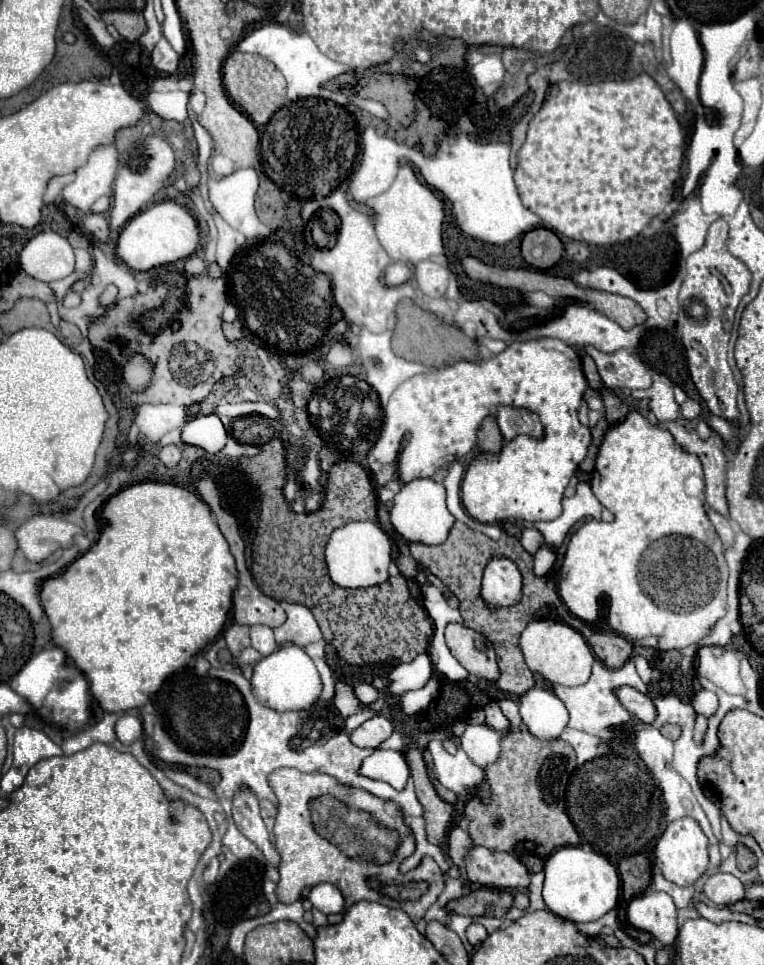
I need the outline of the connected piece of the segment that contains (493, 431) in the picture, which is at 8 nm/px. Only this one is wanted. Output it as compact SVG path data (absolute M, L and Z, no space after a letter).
M493 416L485 418L481 430L479 430L479 452L489 452L489 454L499 454L503 448L503 436L499 432L499 426Z

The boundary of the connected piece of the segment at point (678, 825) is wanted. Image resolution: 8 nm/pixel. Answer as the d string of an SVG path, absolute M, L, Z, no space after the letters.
M683 816L679 820L673 820L667 824L661 840L655 846L655 868L661 870L661 874L677 884L677 886L691 886L695 884L709 866L709 850L707 850L707 836L703 834L697 820L691 816Z

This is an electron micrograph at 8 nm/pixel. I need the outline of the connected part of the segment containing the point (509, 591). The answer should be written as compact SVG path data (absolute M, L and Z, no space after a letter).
M492 558L483 574L481 596L489 608L511 606L521 600L521 572L508 558Z

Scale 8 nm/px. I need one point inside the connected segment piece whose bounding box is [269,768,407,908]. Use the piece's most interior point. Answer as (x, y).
(307, 859)

